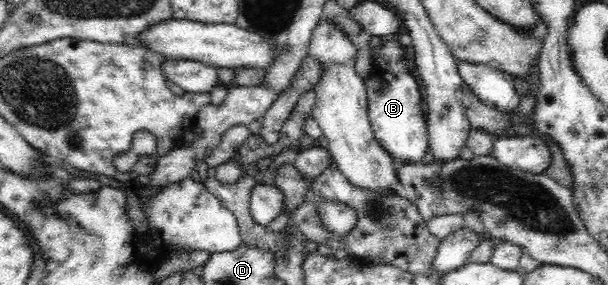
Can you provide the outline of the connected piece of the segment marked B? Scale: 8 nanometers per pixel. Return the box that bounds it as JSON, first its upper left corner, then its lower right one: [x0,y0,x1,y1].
[367,35,429,163]

